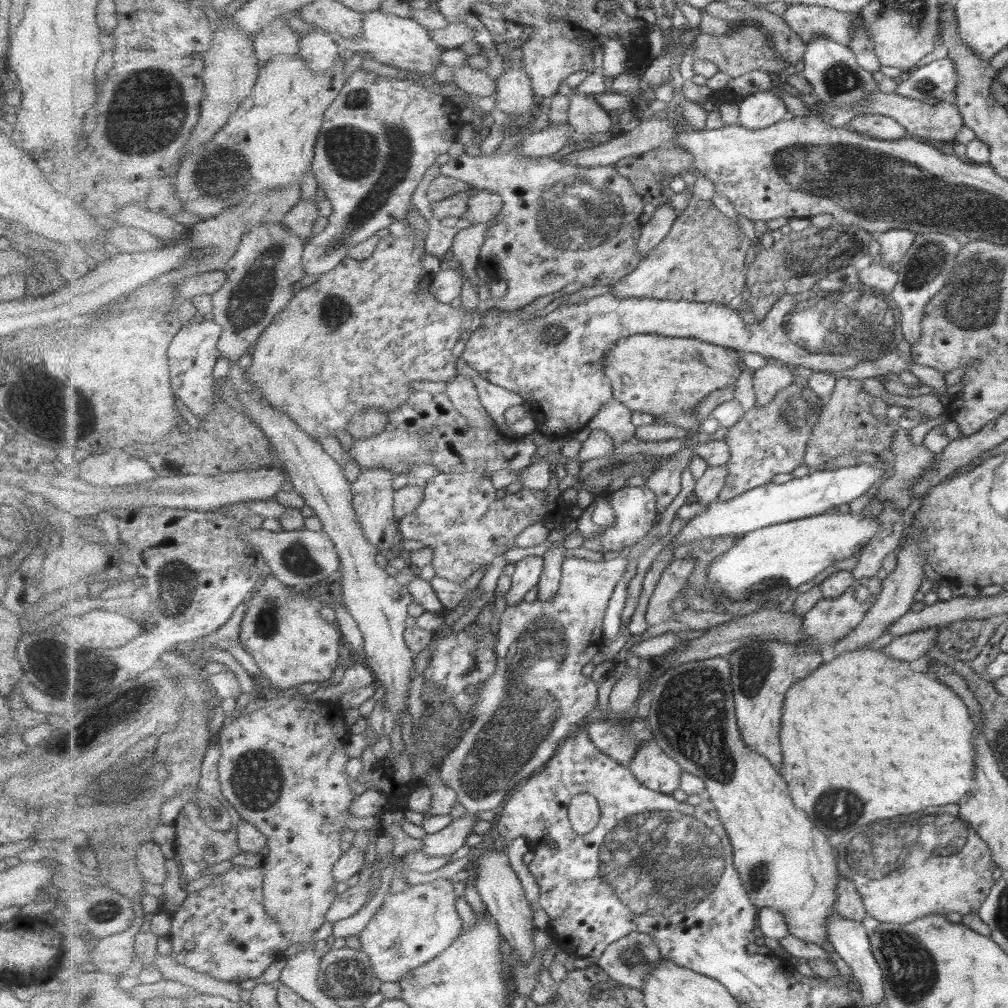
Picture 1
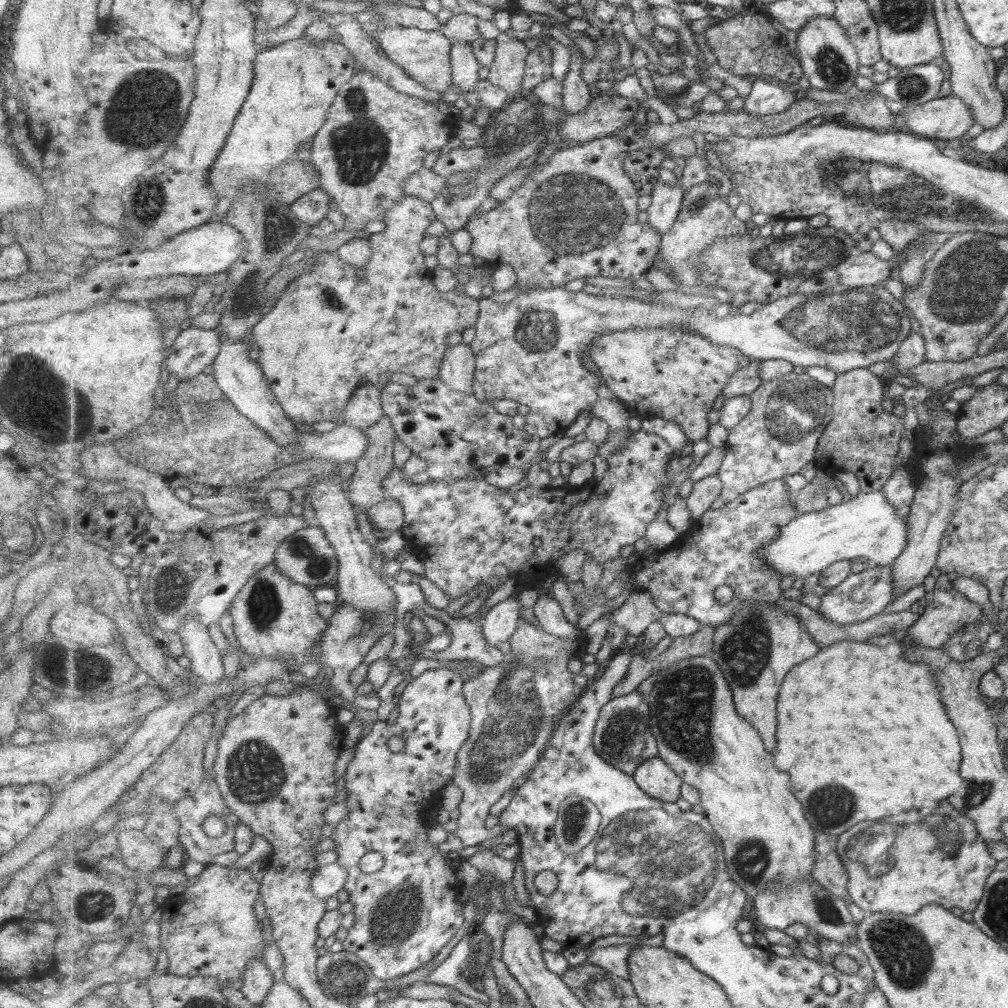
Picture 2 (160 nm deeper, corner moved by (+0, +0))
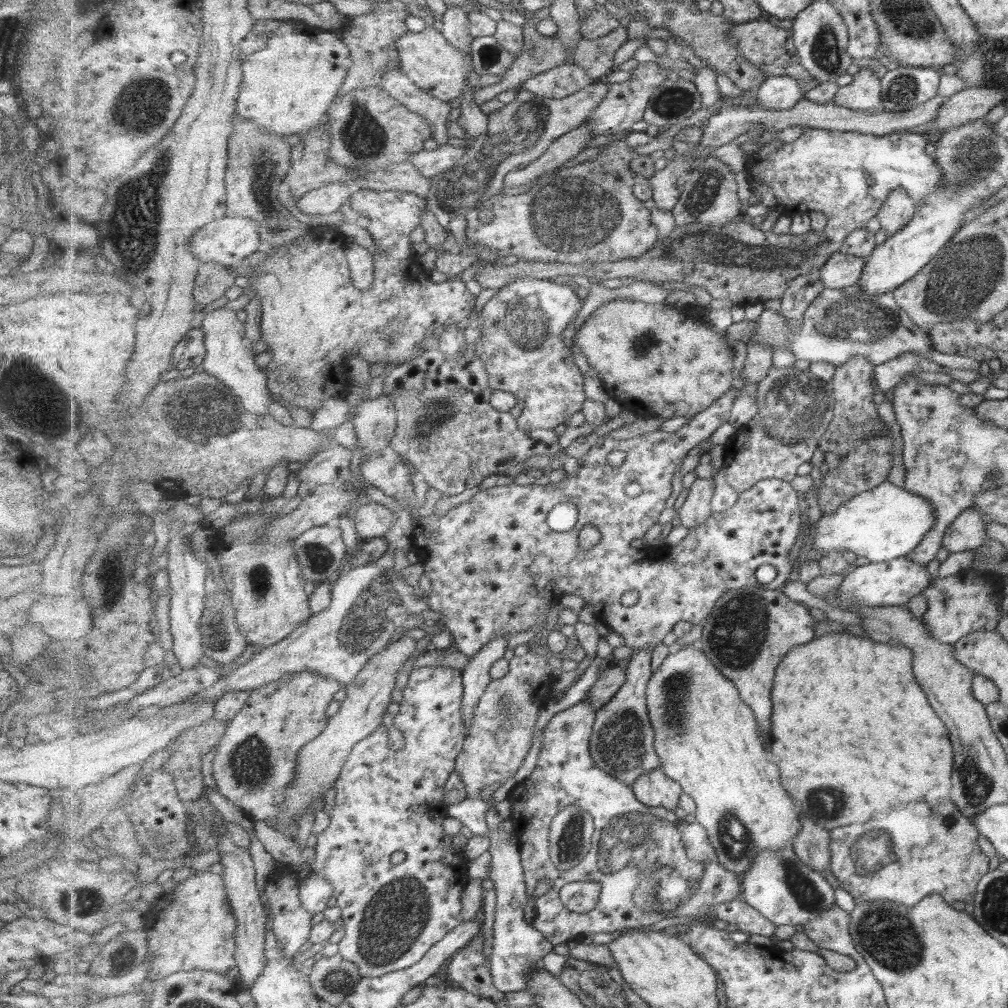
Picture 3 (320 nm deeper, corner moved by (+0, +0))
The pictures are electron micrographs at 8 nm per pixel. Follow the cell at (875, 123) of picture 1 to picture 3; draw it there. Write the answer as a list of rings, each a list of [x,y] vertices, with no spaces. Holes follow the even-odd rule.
[[[864,66],[855,73],[849,85],[839,87],[833,102],[856,111],[879,110],[879,89],[880,81]]]

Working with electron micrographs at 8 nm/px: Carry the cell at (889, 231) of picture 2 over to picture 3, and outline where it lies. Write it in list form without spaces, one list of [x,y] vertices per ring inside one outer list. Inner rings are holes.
[[[897,188],[889,193],[887,200],[880,207],[877,220],[881,229],[889,237],[909,223],[915,212],[917,212],[917,205],[905,194],[905,191]]]

